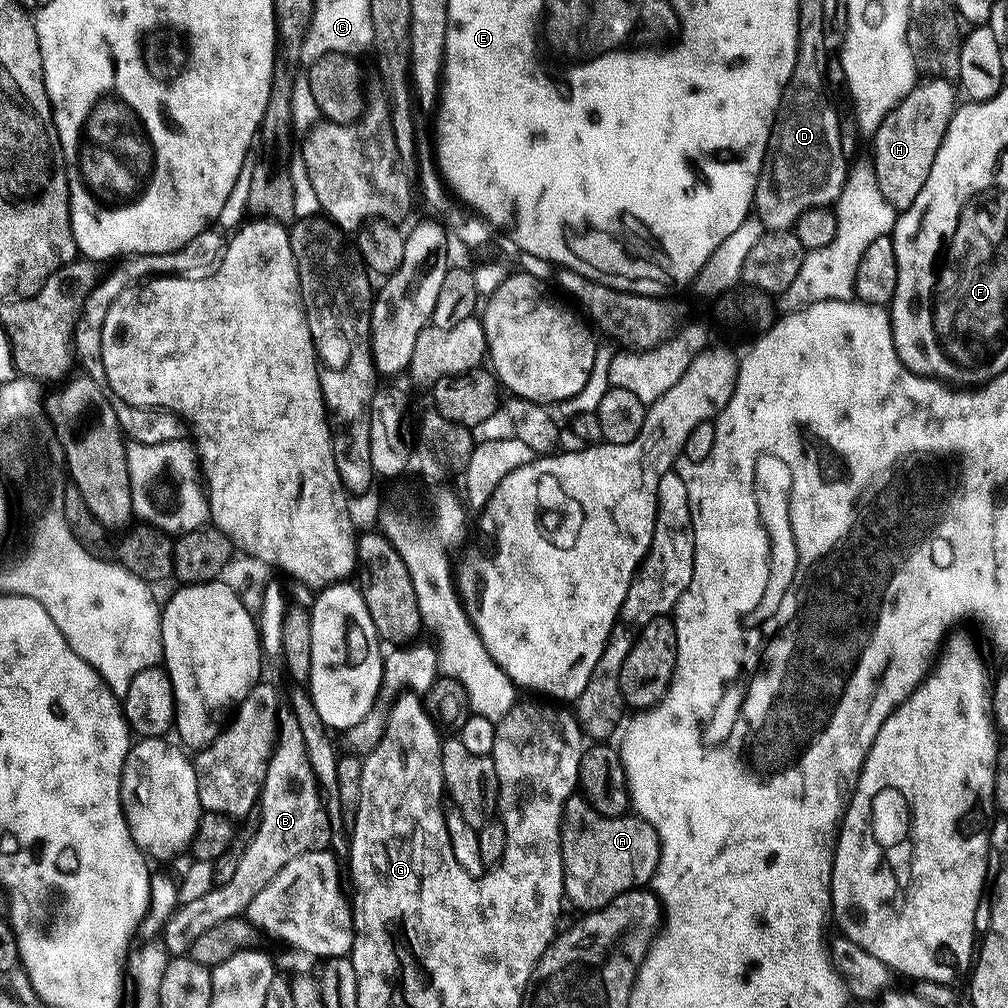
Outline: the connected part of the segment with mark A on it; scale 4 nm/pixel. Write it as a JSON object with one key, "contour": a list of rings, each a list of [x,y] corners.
{"contour":[[[573,794],[564,804],[564,817],[560,823],[560,853],[564,863],[564,895],[567,903],[584,912],[592,912],[595,908],[605,908],[622,894],[651,885],[660,861],[660,839],[654,826],[640,816],[603,816],[588,805],[583,795]]]}

